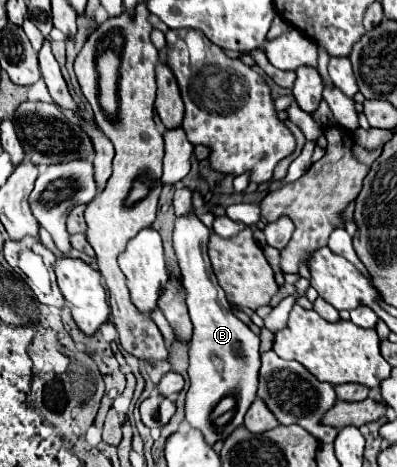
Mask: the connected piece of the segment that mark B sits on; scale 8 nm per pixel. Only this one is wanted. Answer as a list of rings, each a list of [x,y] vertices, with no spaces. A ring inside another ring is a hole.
[[[191,212],[191,216],[181,216],[175,220],[175,234],[173,234],[173,248],[179,260],[183,288],[187,292],[187,308],[193,322],[193,338],[189,346],[189,378],[191,386],[185,398],[185,418],[191,428],[201,430],[205,442],[213,446],[217,440],[225,440],[237,426],[243,424],[243,416],[257,394],[259,384],[259,336],[253,334],[233,312],[225,298],[225,292],[219,288],[217,278],[211,270],[211,262],[207,256],[207,240],[209,228]],[[213,356],[221,358],[223,370],[217,370],[213,364]],[[233,396],[235,398],[235,420],[231,420],[221,434],[215,432],[211,424],[211,412],[219,404],[221,398]]]

